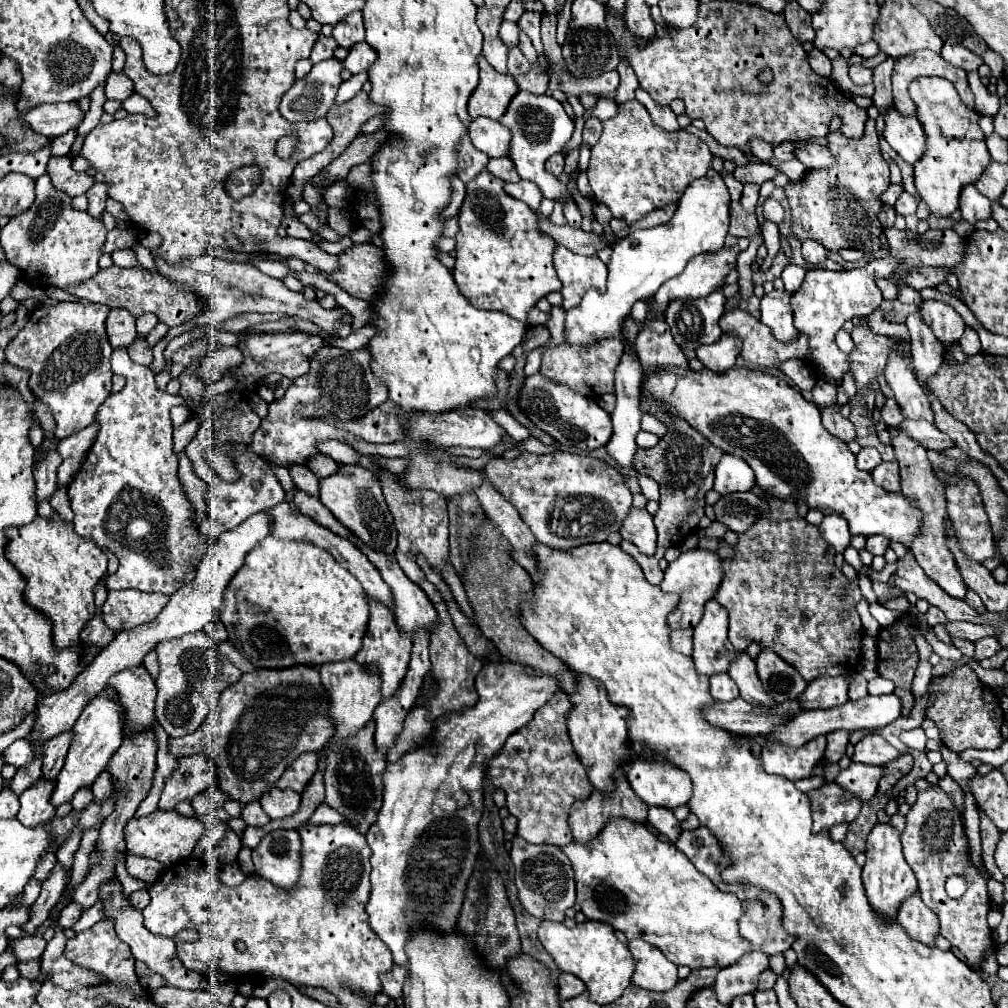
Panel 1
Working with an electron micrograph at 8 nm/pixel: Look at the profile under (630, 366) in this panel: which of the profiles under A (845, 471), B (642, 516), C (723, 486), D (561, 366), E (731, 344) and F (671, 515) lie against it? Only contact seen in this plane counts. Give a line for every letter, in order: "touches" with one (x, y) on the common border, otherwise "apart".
A: touches (641, 396)
B: apart
C: apart
D: touches (616, 368)
E: apart
F: touches (634, 458)

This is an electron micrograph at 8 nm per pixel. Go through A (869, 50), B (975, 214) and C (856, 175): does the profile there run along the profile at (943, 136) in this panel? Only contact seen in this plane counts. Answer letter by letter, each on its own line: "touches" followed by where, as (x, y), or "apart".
A: apart
B: touches (960, 192)
C: apart

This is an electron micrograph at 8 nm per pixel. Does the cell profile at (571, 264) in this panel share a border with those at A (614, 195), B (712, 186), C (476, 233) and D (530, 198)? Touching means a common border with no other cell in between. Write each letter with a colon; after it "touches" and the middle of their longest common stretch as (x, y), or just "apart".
A: apart
B: touches (591, 287)
C: touches (555, 269)
D: apart

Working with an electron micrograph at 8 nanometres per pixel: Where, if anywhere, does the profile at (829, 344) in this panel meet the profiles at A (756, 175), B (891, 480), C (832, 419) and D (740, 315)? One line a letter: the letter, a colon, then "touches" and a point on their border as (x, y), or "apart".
A: apart
B: apart
C: apart
D: touches (809, 348)

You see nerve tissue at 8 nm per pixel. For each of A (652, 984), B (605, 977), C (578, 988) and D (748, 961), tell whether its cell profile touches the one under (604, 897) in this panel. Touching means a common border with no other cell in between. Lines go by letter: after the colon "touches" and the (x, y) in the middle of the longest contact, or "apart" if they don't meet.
A: touches (658, 949)
B: touches (604, 923)
C: apart
D: touches (737, 961)

